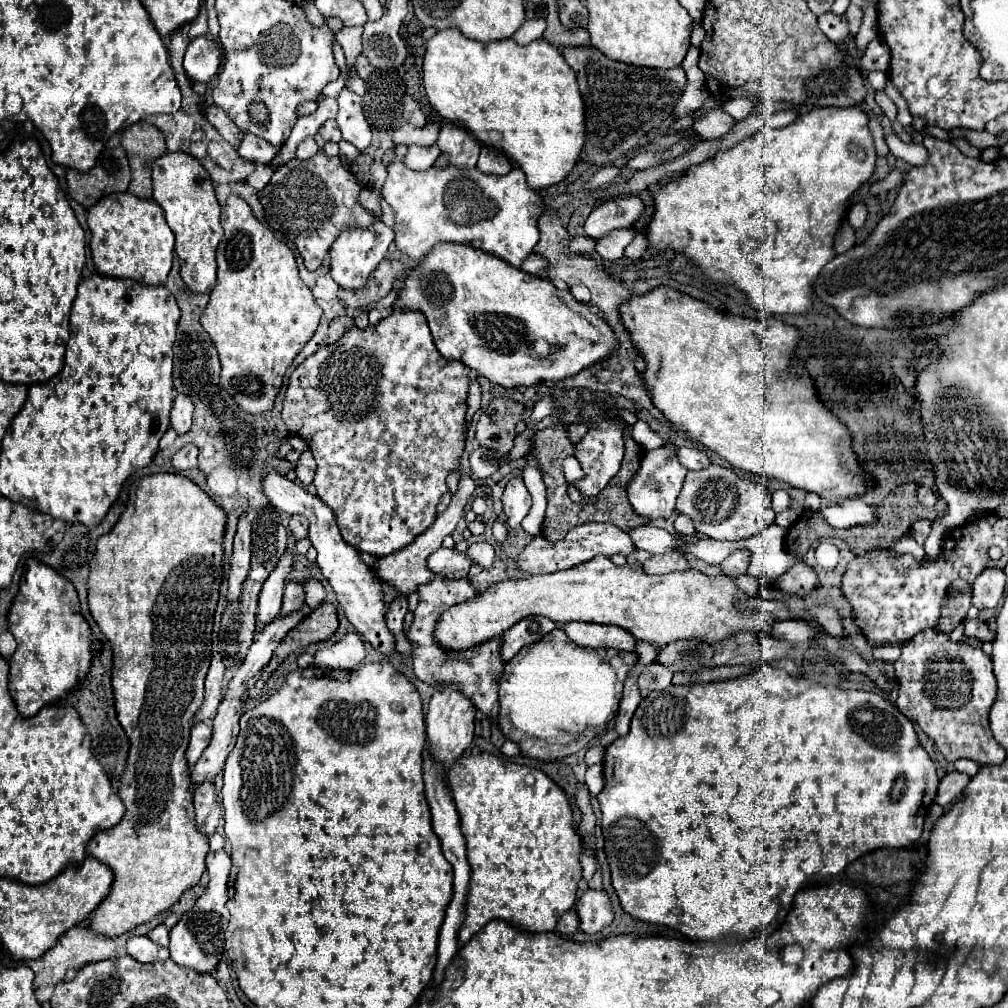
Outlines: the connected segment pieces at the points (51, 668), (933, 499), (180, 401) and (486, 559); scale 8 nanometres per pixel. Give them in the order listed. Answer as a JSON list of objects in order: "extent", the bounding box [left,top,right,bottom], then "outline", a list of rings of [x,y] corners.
[{"extent":[8,560,94,718],"outline":[[[28,560],[26,578],[8,614],[10,632],[18,642],[16,652],[8,660],[10,694],[18,712],[26,718],[76,690],[92,668],[94,634],[84,616],[76,612],[72,604],[80,604],[76,588],[46,564]]]},{"extent":[918,486,938,508],"outline":[[[920,486],[918,488],[918,502],[926,508],[934,508],[934,504],[938,502],[938,494],[930,486]]]},{"extent":[170,394,192,434],"outline":[[[178,394],[170,412],[170,426],[178,432],[178,434],[186,434],[192,426],[192,400],[184,394]]]},{"extent":[466,542,495,568],"outline":[[[480,542],[480,548],[472,548],[466,554],[474,564],[478,564],[482,568],[490,568],[495,559],[494,548],[488,542]]]}]

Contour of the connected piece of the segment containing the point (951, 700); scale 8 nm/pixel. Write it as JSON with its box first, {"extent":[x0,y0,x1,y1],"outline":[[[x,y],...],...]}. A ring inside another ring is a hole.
{"extent":[894,630,1006,766],"outline":[[[924,630],[916,634],[902,646],[900,658],[894,662],[896,676],[900,680],[898,690],[898,708],[910,720],[916,720],[918,726],[932,738],[938,750],[944,754],[946,760],[954,762],[958,758],[972,758],[980,766],[984,764],[1002,764],[1006,758],[1004,748],[994,740],[990,726],[988,726],[988,712],[996,698],[996,678],[992,674],[992,660],[982,648],[972,648],[968,644],[954,644],[948,640],[946,634],[938,634],[934,630]]]}

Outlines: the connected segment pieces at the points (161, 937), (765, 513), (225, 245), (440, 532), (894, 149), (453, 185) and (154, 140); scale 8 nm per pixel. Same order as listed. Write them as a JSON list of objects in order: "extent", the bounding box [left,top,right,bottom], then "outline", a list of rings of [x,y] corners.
[{"extent":[148,926,168,946],"outline":[[[156,926],[150,934],[148,934],[148,938],[152,938],[156,944],[160,944],[160,946],[168,946],[168,928],[166,926]]]},{"extent":[676,464,776,540],"outline":[[[710,464],[704,470],[686,474],[682,492],[676,500],[676,510],[694,520],[696,532],[714,540],[742,540],[756,536],[770,526],[776,516],[764,486],[744,480],[734,470],[720,464]]]},{"extent":[200,196,322,416],"outline":[[[240,196],[228,198],[222,210],[222,228],[224,238],[218,244],[216,256],[218,284],[210,292],[210,302],[200,318],[200,324],[210,334],[218,350],[218,358],[222,364],[220,386],[238,402],[244,412],[252,416],[262,416],[272,410],[288,366],[306,346],[306,342],[314,336],[322,318],[322,308],[316,304],[310,288],[302,282],[292,250],[284,242],[280,242],[272,234],[272,230],[268,230],[254,218],[252,210]]]},{"extent":[374,476,476,594],"outline":[[[462,476],[462,478],[460,478],[458,492],[452,496],[450,508],[448,508],[446,512],[438,514],[438,518],[434,520],[434,524],[432,524],[426,532],[422,532],[420,536],[416,536],[416,540],[414,540],[412,544],[408,544],[408,546],[400,548],[400,550],[392,552],[390,556],[384,556],[382,560],[378,560],[378,564],[376,564],[374,568],[376,568],[376,574],[380,574],[380,580],[390,582],[390,584],[392,584],[392,586],[396,586],[402,594],[412,594],[412,592],[416,592],[422,584],[432,582],[436,574],[434,574],[430,568],[426,568],[424,560],[426,560],[426,558],[428,558],[436,548],[440,548],[440,544],[442,544],[444,536],[452,534],[452,530],[456,528],[456,522],[462,518],[464,508],[466,508],[466,506],[468,506],[468,502],[470,502],[470,496],[472,496],[472,492],[474,492],[474,486],[476,486],[476,482],[474,482],[470,476]]]},{"extent":[884,134,928,166],"outline":[[[895,134],[884,137],[890,152],[910,166],[924,166],[928,162],[928,150],[924,144],[907,144],[902,142]]]},{"extent":[382,144,546,268],"outline":[[[400,144],[396,146],[396,158],[388,166],[388,178],[382,186],[382,196],[394,210],[394,244],[400,248],[400,252],[408,254],[416,262],[422,262],[428,252],[440,244],[440,242],[452,242],[452,244],[464,244],[470,246],[474,240],[482,242],[482,250],[488,254],[494,254],[506,262],[510,262],[514,268],[520,268],[522,262],[534,252],[534,246],[540,240],[538,220],[546,212],[542,196],[528,188],[526,176],[520,168],[514,168],[506,176],[484,176],[480,170],[458,170],[458,168],[430,168],[424,172],[414,172],[402,164],[402,158],[406,156],[408,146]]]},{"extent":[120,122,166,200],"outline":[[[138,122],[128,126],[120,138],[132,168],[128,192],[142,200],[152,200],[152,164],[166,152],[164,134],[156,126]]]}]

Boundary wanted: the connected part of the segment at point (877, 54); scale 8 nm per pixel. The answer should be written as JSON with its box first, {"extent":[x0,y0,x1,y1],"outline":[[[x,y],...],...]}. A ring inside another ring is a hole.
{"extent":[862,36,890,72],"outline":[[[878,36],[868,44],[866,54],[862,56],[862,68],[866,70],[882,70],[886,72],[890,66],[890,48],[886,46],[886,42]]]}

